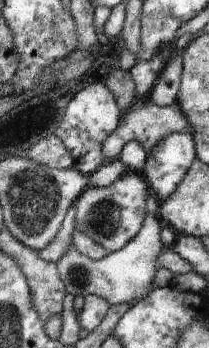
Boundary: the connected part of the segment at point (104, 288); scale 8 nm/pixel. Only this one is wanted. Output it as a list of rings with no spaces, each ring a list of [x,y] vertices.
[[[146,214],[140,233],[132,238],[121,250],[110,252],[105,258],[90,259],[82,255],[80,250],[72,243],[57,261],[57,270],[60,279],[63,279],[67,293],[72,295],[97,295],[104,298],[111,306],[125,304],[136,300],[137,303],[145,298],[151,291],[152,280],[158,269],[157,255],[164,247],[160,240],[160,221],[154,214]]]

